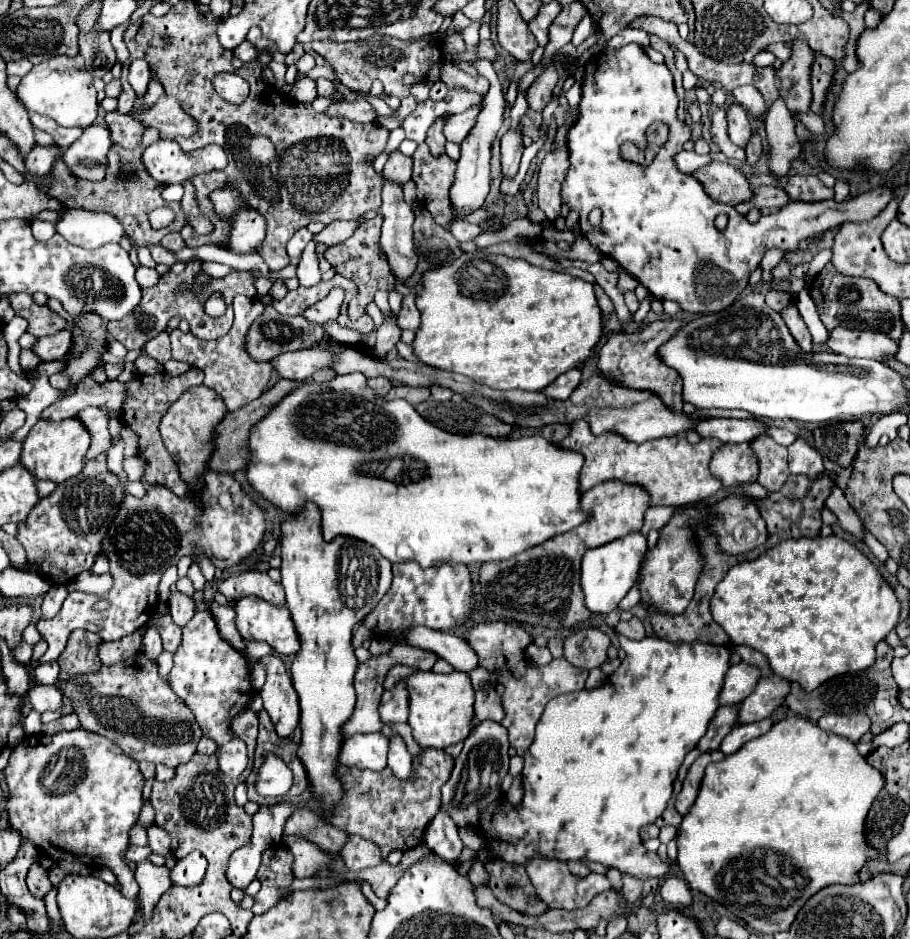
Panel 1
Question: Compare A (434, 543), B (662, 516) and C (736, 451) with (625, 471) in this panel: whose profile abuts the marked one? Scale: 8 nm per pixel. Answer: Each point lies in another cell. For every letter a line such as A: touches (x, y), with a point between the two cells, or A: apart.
A: touches (582, 465)
B: touches (666, 505)
C: touches (710, 469)

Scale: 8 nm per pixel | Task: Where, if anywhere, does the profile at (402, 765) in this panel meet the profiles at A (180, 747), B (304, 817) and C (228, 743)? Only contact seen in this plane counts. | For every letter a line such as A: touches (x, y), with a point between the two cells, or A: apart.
A: apart
B: apart
C: apart

